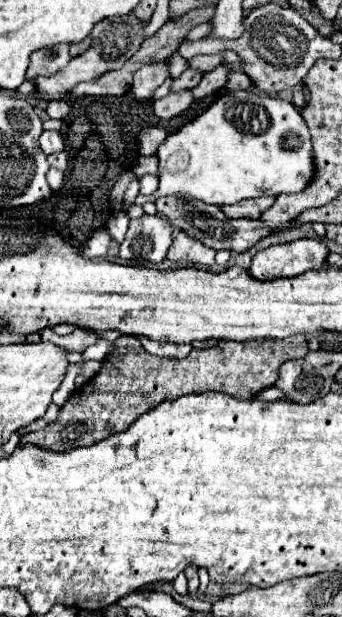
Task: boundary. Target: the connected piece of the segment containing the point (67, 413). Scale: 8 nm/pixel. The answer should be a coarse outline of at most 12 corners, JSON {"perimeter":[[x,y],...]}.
{"perimeter":[[123,335],[57,421],[21,441],[69,451],[165,399],[275,385],[307,337],[219,341],[185,359]]}

